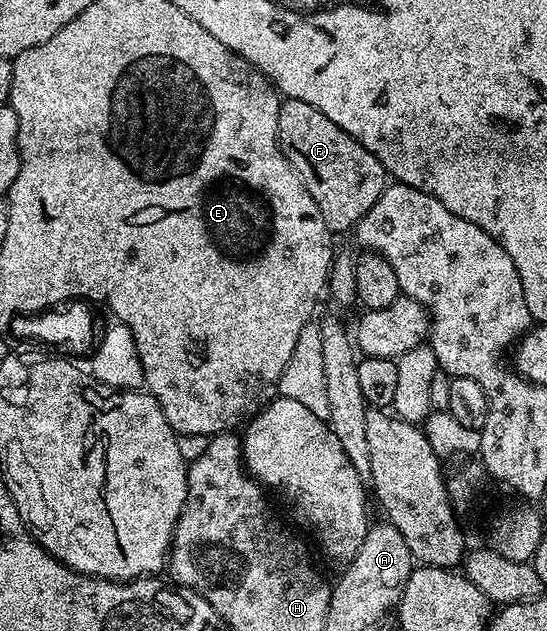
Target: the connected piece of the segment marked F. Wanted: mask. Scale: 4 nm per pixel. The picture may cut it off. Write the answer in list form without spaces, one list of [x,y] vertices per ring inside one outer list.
[[[286,98],[277,115],[279,145],[292,167],[301,175],[309,195],[317,202],[332,234],[354,230],[377,203],[389,184],[387,168],[364,145],[357,143],[329,115],[301,99]]]

